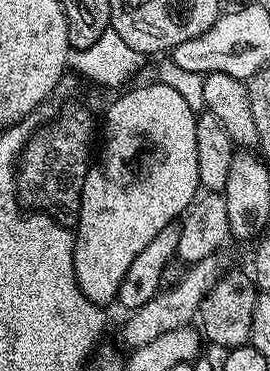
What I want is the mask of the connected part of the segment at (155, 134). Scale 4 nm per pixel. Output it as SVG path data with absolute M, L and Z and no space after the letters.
M153 82L144 86L134 86L133 89L120 95L108 108L105 116L104 116L104 136L100 138L100 146L102 142L102 155L97 155L96 161L91 165L90 171L86 174L86 179L84 180L84 184L82 185L82 202L78 205L78 209L76 211L76 217L78 217L78 230L75 229L73 231L74 236L74 271L76 272L76 280L80 284L80 288L82 289L82 294L88 296L90 300L93 302L97 302L99 304L107 304L106 302L113 303L118 296L118 289L120 288L120 280L124 280L124 272L128 272L128 268L132 265L132 260L136 260L136 255L140 253L141 249L145 247L152 240L152 236L156 236L156 232L160 232L163 227L171 225L179 216L186 213L186 209L190 206L190 201L194 199L195 194L199 193L200 187L198 185L198 173L196 172L196 124L195 120L197 118L197 113L188 106L186 100L182 98L174 88L170 88L170 86L163 84L161 82Z

